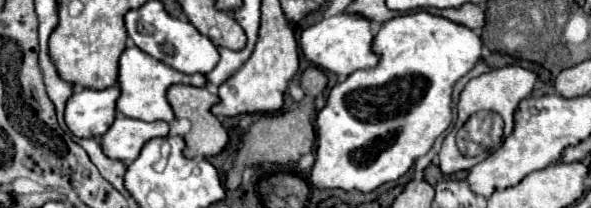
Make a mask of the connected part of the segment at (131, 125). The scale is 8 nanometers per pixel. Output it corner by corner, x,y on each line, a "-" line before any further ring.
117,117
109,131
101,137
101,149
107,157
131,163
137,159
141,147
153,137
167,137
169,123
139,121
131,117

